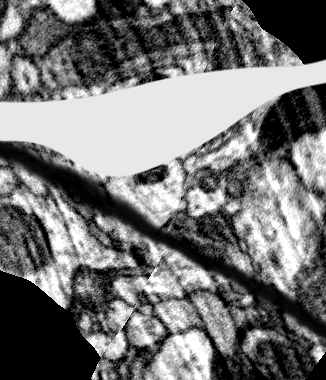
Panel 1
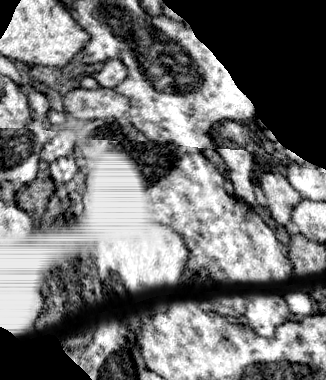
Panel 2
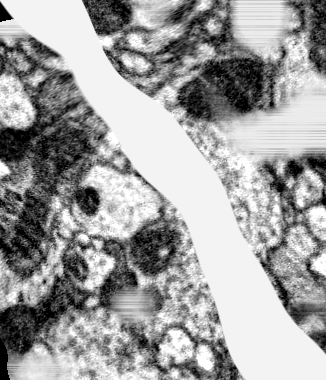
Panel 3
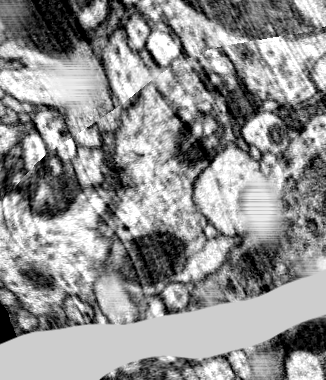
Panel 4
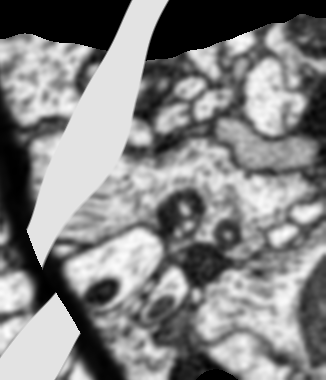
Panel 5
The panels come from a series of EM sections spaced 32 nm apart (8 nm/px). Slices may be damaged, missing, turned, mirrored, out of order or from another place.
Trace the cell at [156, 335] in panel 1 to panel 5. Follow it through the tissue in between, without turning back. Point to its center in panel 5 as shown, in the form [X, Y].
[212, 104]

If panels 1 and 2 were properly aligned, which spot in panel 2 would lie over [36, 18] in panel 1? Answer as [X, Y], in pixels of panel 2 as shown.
[25, 194]

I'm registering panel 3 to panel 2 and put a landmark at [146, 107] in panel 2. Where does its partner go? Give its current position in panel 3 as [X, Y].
[291, 71]

